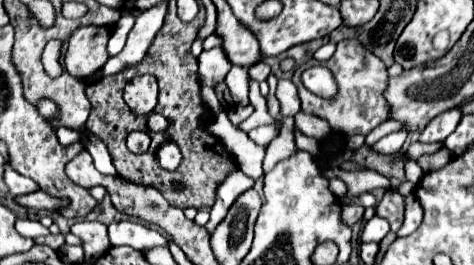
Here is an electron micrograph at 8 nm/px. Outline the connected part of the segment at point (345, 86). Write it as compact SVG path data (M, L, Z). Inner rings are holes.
M346 39L340 41L336 47L336 53L324 63L336 81L336 95L330 99L318 97L314 93L310 93L301 81L300 75L303 70L311 67L316 63L314 58L309 59L306 63L299 65L294 69L294 85L298 87L298 95L302 101L302 111L322 117L330 123L330 127L346 137L352 135L368 135L374 127L378 127L380 123L384 123L388 119L388 105L384 105L384 97L382 91L386 89L386 81L388 81L388 73L386 73L386 65L374 55L368 53L368 49L364 49L364 45L360 45L360 41L356 39Z

